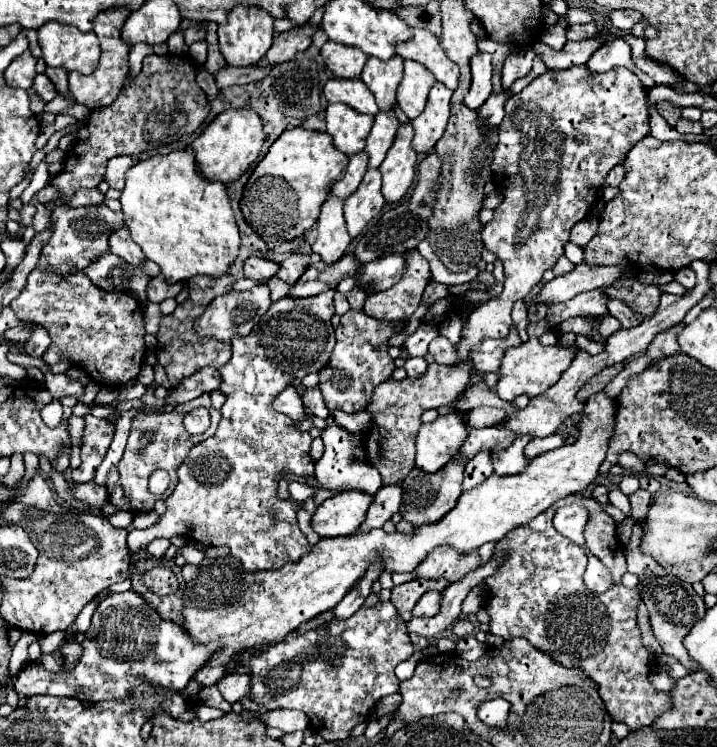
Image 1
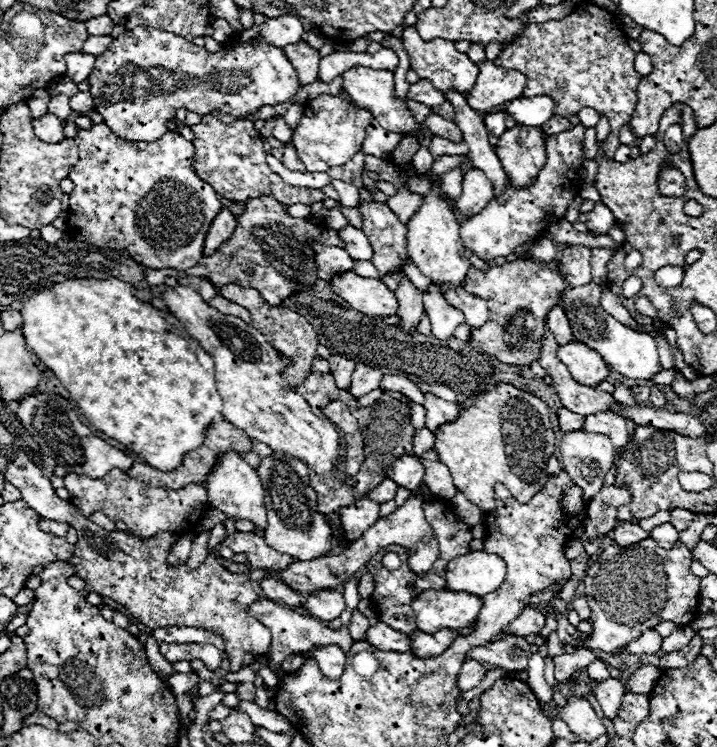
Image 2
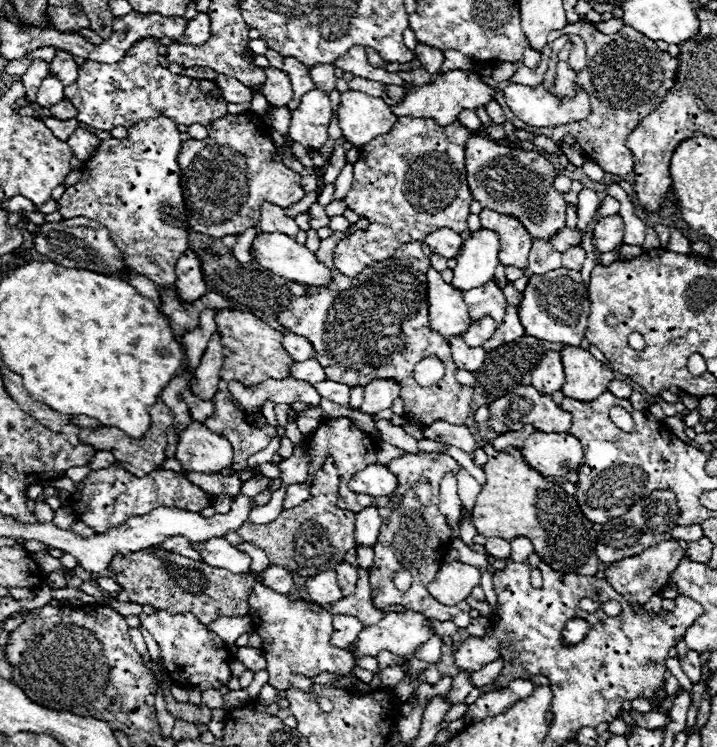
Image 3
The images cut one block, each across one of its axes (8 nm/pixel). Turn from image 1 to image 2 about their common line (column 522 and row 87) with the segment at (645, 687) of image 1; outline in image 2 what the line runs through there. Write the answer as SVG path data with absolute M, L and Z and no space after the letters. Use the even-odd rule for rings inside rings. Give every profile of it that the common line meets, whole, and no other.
M582 2L576 12L562 20L530 24L524 36L502 48L496 66L518 70L526 76L524 96L550 96L554 100L554 116L570 118L582 108L594 108L610 120L610 134L602 142L606 158L614 158L620 146L620 128L630 122L636 106L636 90L642 74L634 70L636 52L628 46L626 34L618 28L614 14L592 2Z

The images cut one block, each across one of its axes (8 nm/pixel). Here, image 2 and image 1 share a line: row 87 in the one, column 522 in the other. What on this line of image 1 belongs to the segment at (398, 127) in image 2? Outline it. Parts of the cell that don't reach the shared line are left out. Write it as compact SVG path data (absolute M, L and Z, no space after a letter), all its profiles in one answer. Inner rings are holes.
M544 319L540 322L530 324L527 328L529 335L528 342L508 348L502 356L502 364L498 370L498 384L496 384L496 394L502 400L514 400L520 394L526 394L530 398L542 394L544 390L548 390L552 384L556 384L556 380L560 378L560 374L568 368L568 364L574 360L574 352L576 348L560 348L560 346L542 346L539 337L550 329L549 322Z

